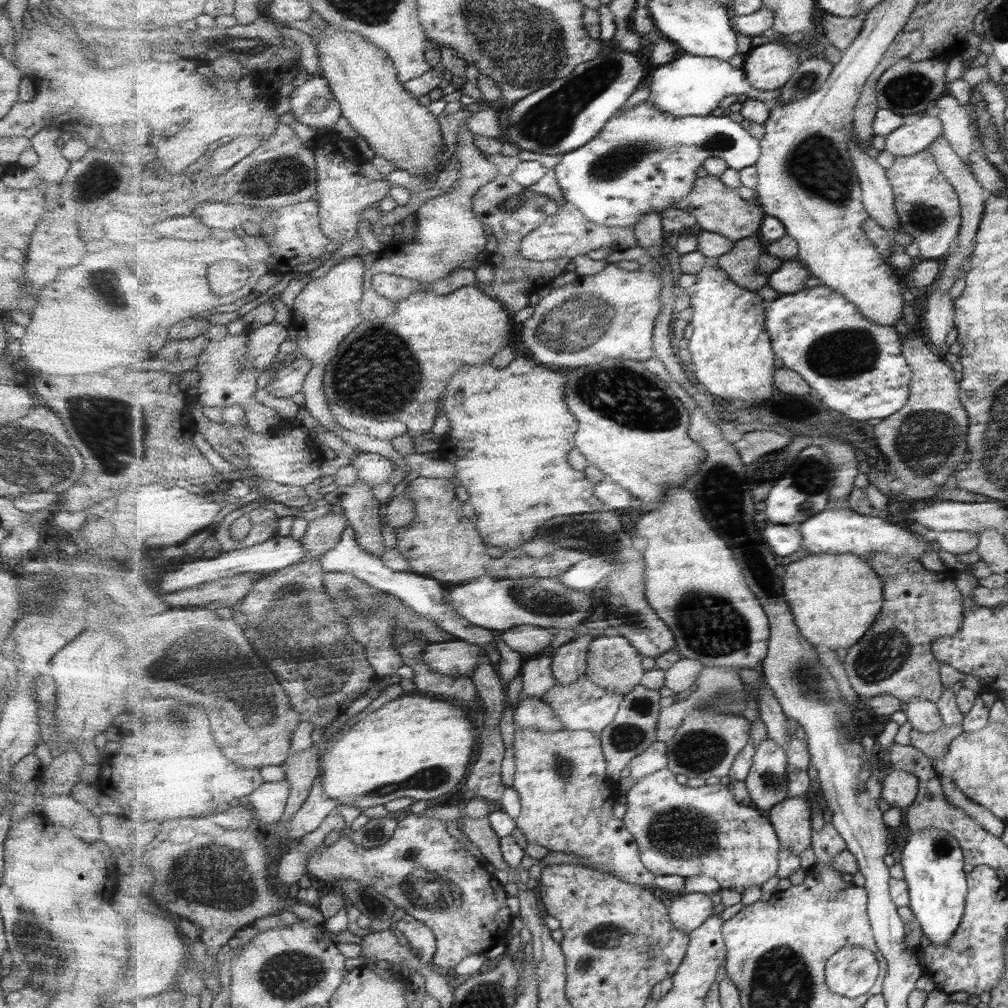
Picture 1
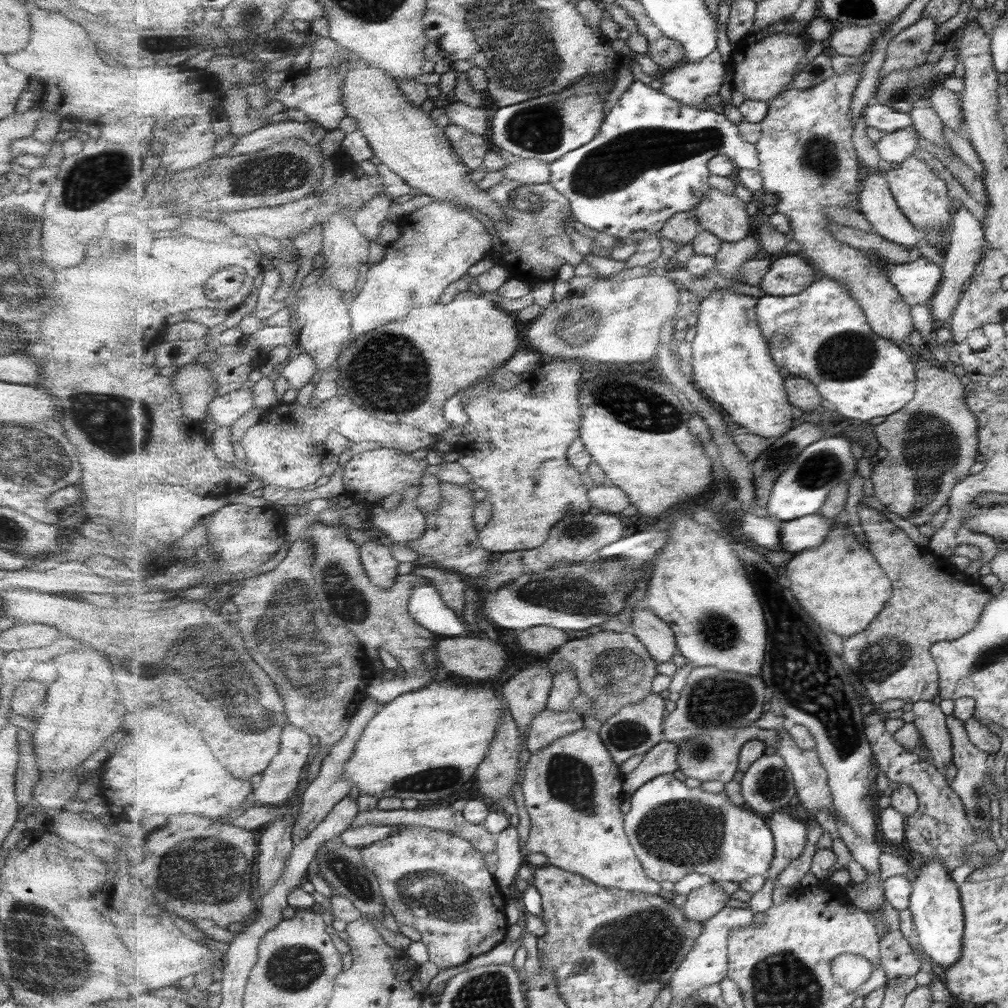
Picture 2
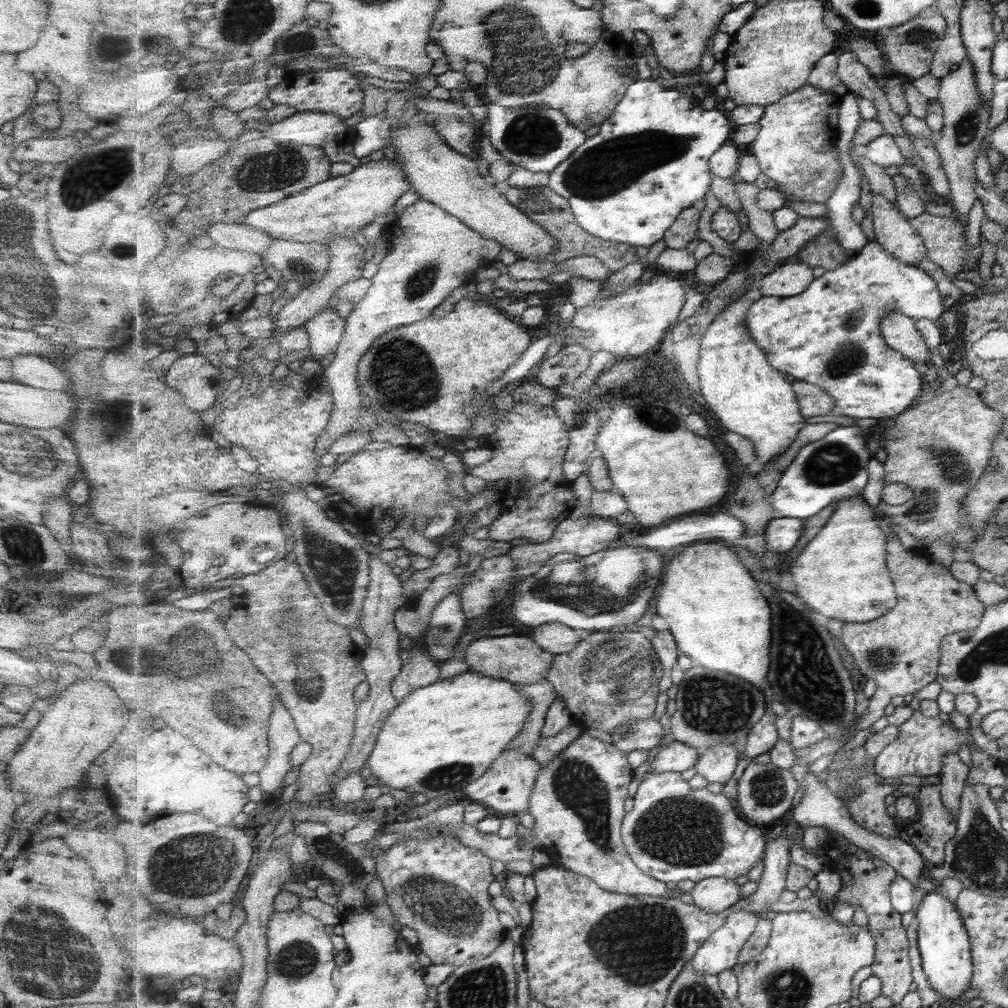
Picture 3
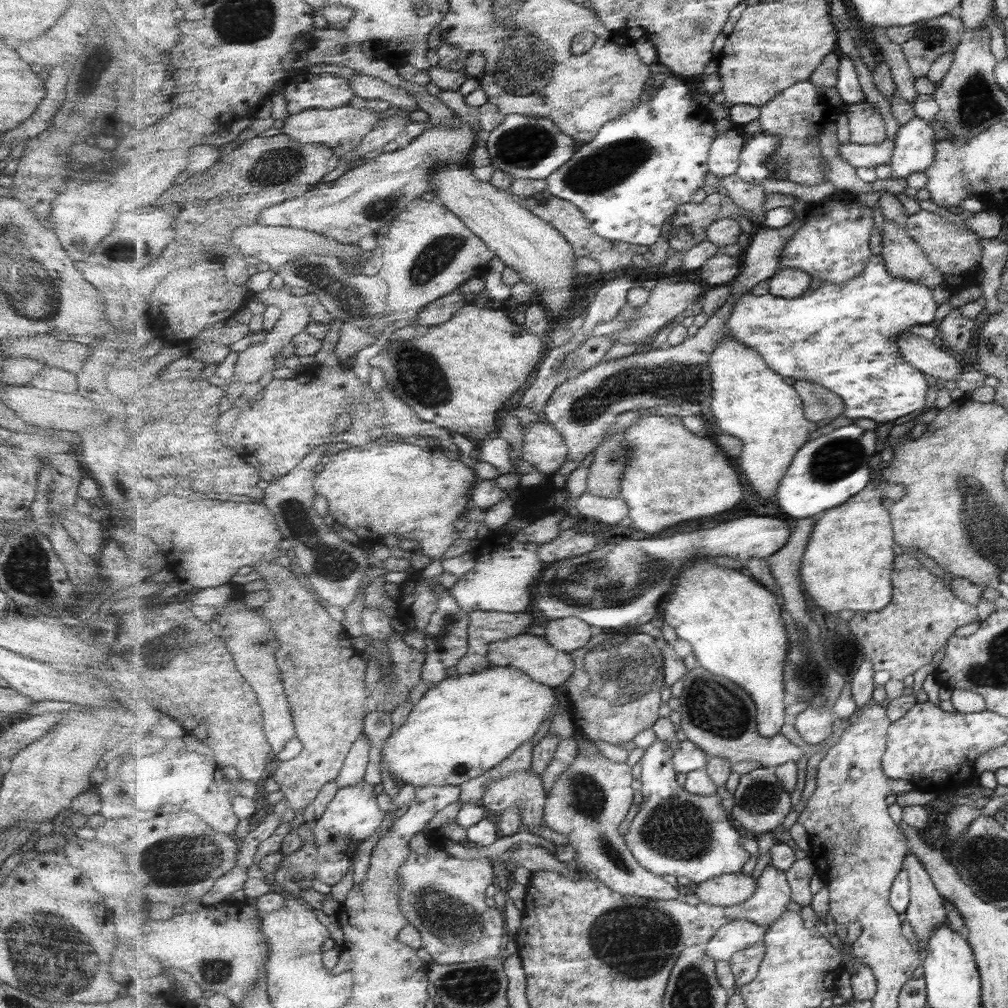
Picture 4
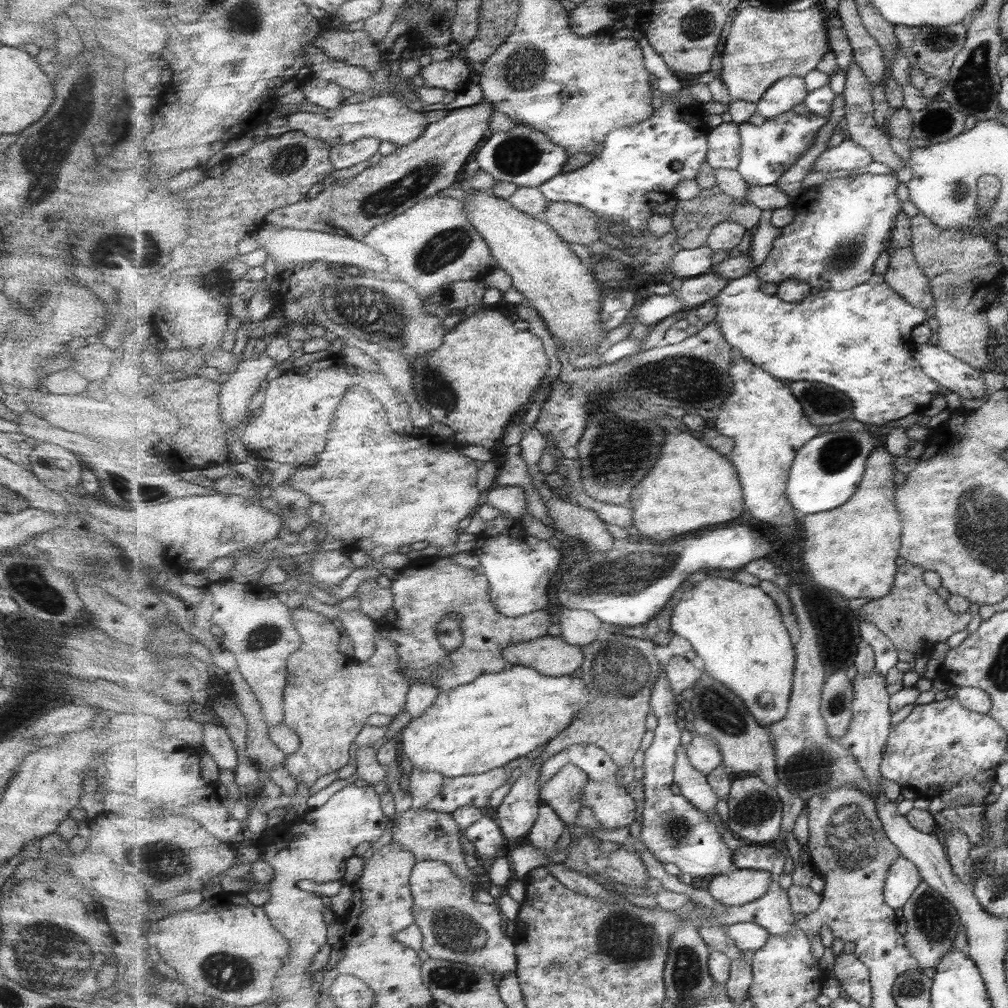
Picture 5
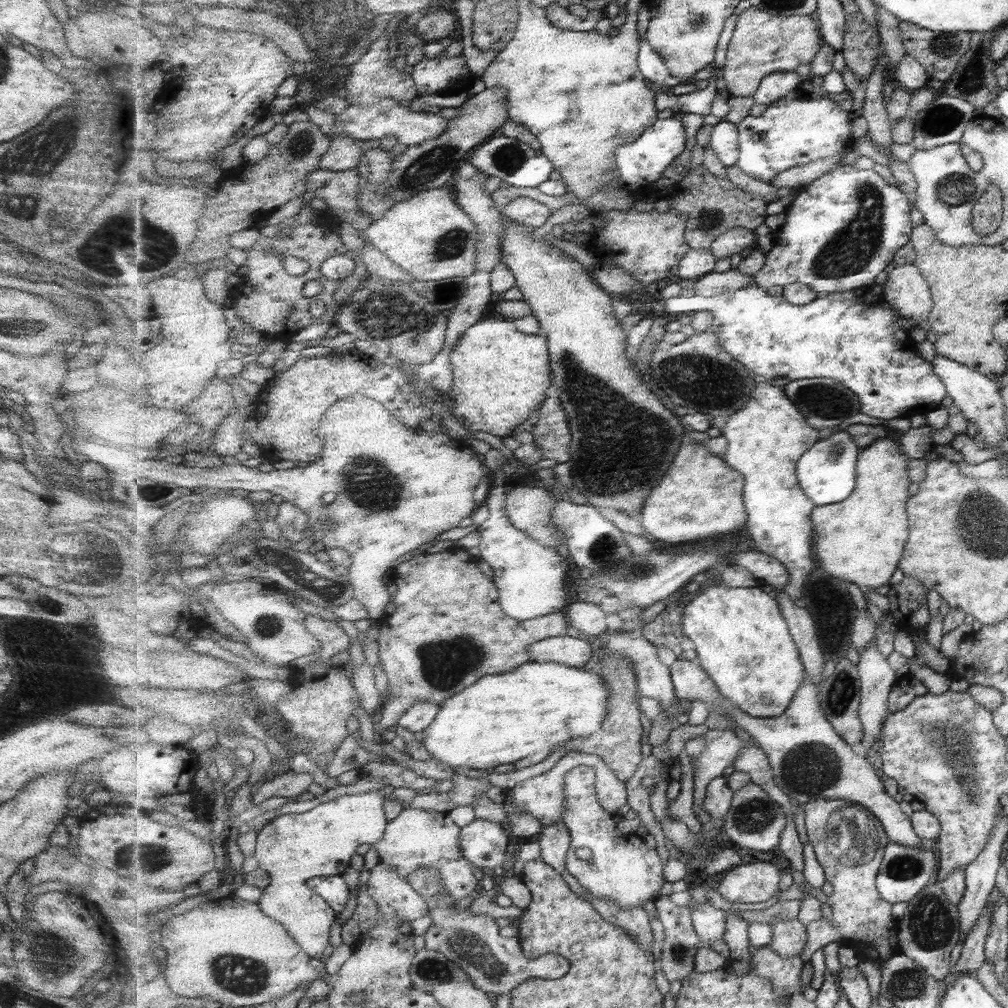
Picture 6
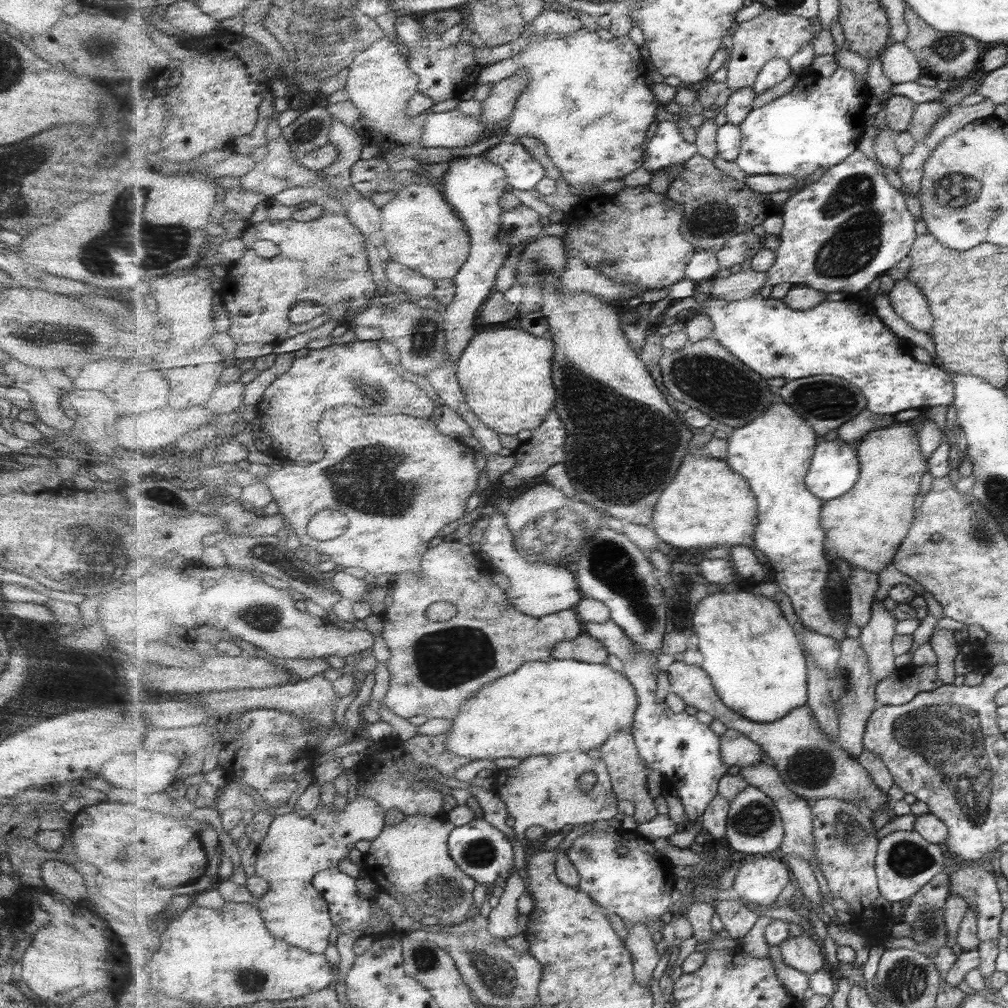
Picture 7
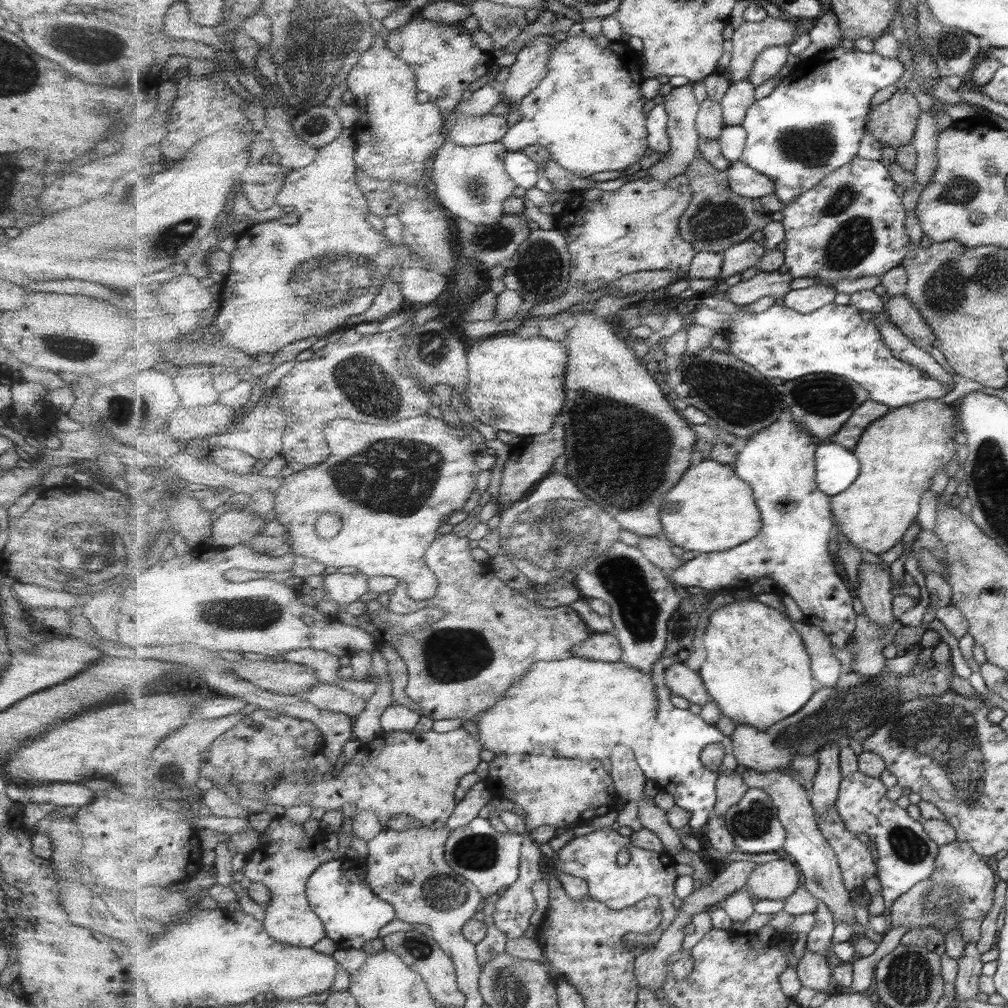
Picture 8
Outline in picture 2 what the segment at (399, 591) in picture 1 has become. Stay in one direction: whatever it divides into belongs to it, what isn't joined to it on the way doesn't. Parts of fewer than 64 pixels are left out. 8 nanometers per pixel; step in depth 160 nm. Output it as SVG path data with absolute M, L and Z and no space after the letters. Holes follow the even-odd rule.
M426 579L416 584L408 609L421 626L439 637L462 637L467 630L459 616L451 608L447 608L439 590Z

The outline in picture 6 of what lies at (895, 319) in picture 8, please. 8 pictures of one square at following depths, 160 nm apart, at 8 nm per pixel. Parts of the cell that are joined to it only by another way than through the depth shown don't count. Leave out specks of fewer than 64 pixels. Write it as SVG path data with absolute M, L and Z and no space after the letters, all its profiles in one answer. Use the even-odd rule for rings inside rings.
M914 263L893 267L881 294L901 314L917 322L928 320L935 304L928 279Z

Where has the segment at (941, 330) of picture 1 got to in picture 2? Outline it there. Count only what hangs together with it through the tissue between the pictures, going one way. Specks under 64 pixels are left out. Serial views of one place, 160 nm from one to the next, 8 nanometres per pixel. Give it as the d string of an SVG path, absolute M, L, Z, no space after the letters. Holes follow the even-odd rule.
M965 206L959 208L953 216L952 227L949 232L949 245L945 253L945 262L943 267L944 277L941 285L937 289L935 297L928 304L931 305L933 316L936 320L949 320L954 315L956 306L964 294L963 284L971 279L974 275L974 270L977 268L979 261L982 259L986 251L986 236L983 234L983 223L977 220L977 216L973 216Z

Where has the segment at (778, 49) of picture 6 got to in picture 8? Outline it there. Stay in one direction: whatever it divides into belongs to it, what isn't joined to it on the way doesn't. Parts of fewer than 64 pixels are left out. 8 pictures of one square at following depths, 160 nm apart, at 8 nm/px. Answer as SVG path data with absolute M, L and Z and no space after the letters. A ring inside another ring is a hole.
M768 16L762 21L744 20L732 34L729 71L733 83L749 78L757 57L771 47L789 46L797 39L794 18Z

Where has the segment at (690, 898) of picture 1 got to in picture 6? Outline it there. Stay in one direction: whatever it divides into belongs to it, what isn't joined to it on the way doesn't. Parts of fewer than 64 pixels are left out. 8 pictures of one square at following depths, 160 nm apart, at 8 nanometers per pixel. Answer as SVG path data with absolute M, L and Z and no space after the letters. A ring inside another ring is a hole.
M769 862L743 863L724 874L718 892L730 902L765 902L780 892L781 874Z

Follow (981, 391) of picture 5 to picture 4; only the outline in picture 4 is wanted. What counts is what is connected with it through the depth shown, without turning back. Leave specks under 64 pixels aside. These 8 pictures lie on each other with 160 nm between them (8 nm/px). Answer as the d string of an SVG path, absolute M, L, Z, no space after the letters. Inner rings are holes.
M906 330L900 334L900 349L902 354L917 370L933 376L940 382L957 380L965 370L959 360L955 360L943 347L921 335Z

